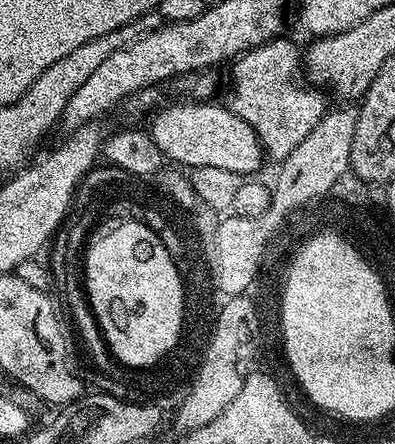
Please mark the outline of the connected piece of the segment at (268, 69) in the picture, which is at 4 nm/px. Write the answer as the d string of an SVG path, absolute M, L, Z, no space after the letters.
M284 36L274 38L235 59L230 66L232 91L226 99L228 109L254 128L265 155L276 164L283 162L310 132L314 132L326 113L324 98L320 95L323 93L305 80L302 50L286 39Z

